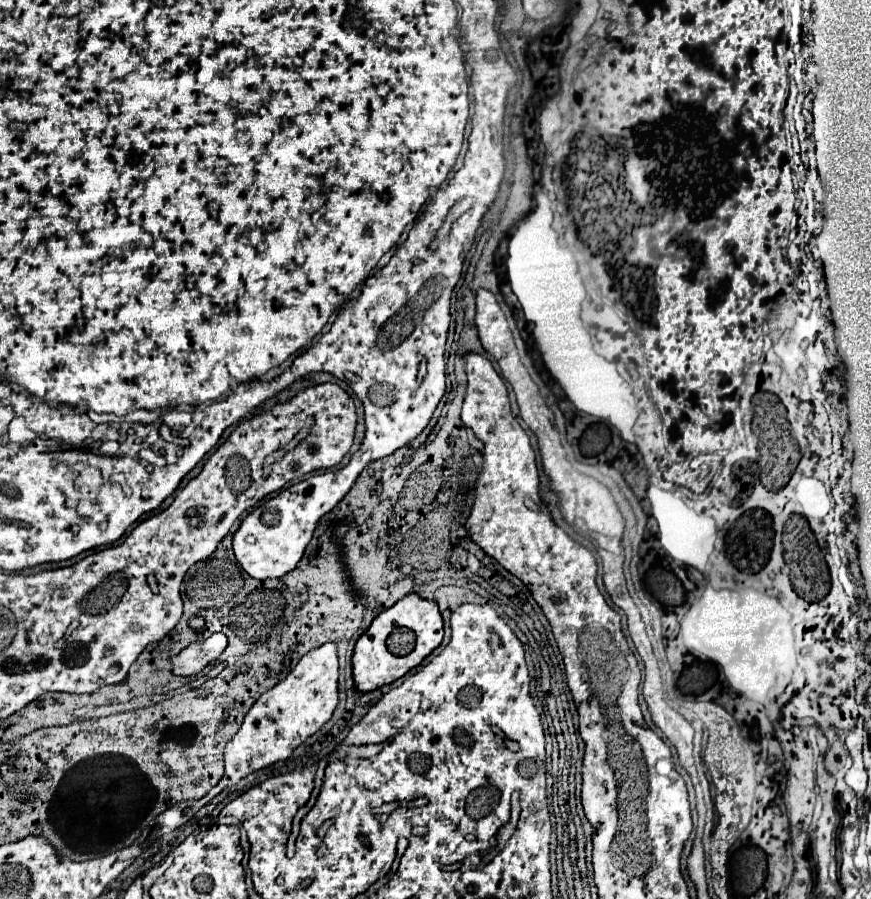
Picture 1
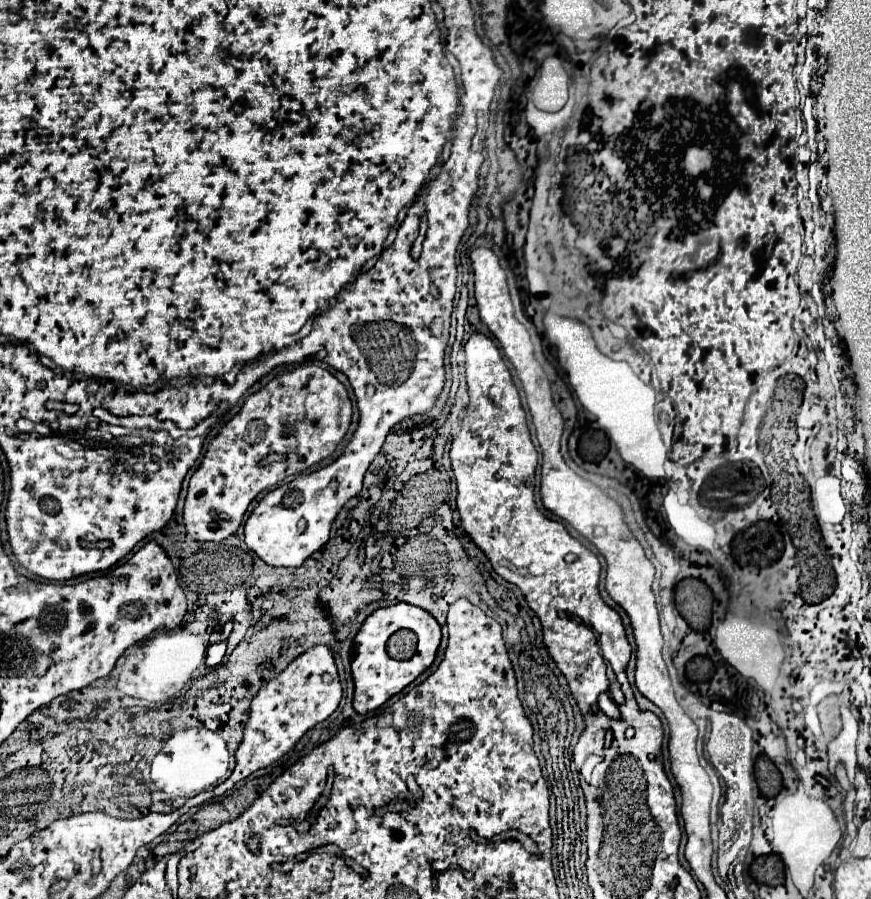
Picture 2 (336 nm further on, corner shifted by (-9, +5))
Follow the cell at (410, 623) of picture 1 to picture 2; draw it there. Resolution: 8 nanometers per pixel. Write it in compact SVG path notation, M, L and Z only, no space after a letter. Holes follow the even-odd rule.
M400 602L396 606L386 606L374 610L358 630L354 638L354 660L352 660L352 678L354 678L354 710L364 714L380 708L388 698L402 692L410 682L414 682L436 658L440 646L440 624L422 608ZM392 630L398 630L392 634ZM416 632L416 634L412 634ZM388 634L392 634L388 638ZM388 640L388 646L386 646ZM386 646L386 650L384 650ZM414 654L414 656L412 656ZM390 656L390 658L388 658ZM410 658L410 660L408 660ZM396 660L398 662L396 662ZM408 660L408 662L402 662Z

